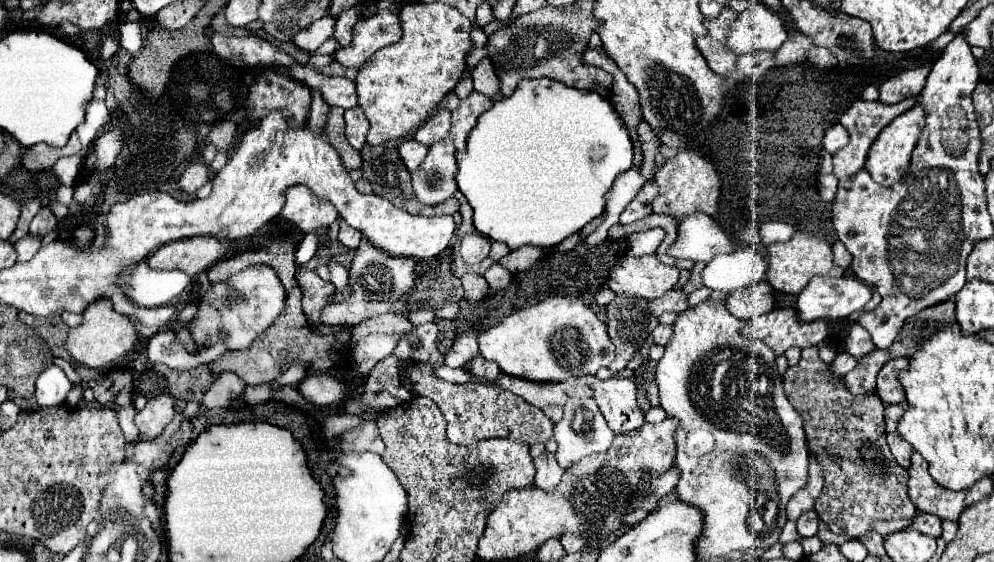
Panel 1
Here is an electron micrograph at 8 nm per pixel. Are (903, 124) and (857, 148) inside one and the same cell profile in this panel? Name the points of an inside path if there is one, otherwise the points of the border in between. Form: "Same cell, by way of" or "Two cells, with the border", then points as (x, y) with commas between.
Two cells, with the border (865, 168), (868, 153), (874, 141), (878, 138), (880, 131), (894, 121), (898, 115), (909, 111), (917, 102)

